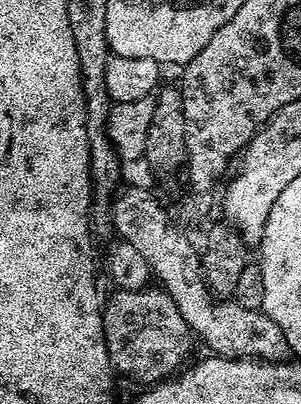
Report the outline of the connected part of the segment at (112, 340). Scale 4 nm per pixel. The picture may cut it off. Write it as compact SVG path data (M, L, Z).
M147 287L140 290L118 289L109 298L105 298L102 306L102 326L104 327L104 343L108 347L110 366L115 374L131 377L139 381L139 386L149 387L159 381L167 380L183 368L186 356L190 353L192 334L190 324L180 315L176 303L158 287Z

